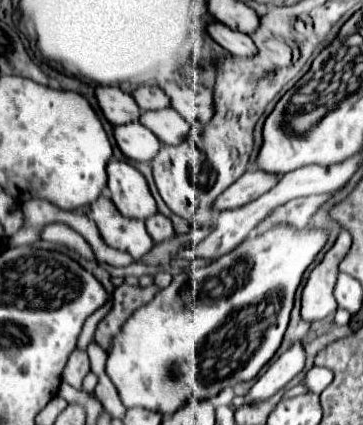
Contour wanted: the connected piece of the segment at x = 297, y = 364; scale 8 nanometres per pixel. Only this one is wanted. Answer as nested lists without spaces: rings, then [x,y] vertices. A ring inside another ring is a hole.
[[[296,342],[278,360],[268,364],[266,372],[258,376],[258,380],[254,382],[250,392],[244,396],[238,396],[234,400],[234,406],[242,406],[244,402],[260,402],[260,400],[270,398],[288,380],[292,380],[298,372],[302,372],[302,368],[304,368],[304,348],[302,348],[302,342]]]

